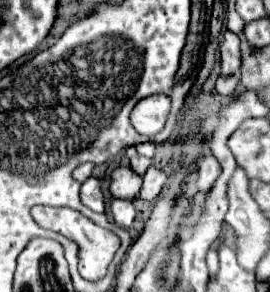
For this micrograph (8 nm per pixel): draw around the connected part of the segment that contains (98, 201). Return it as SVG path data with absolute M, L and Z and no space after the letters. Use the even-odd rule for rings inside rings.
M88 178L82 184L82 192L80 192L82 202L92 208L94 212L104 212L104 194L102 194L102 184L98 178Z

